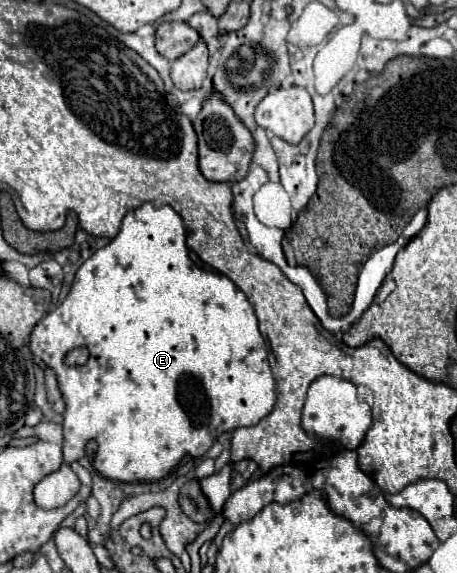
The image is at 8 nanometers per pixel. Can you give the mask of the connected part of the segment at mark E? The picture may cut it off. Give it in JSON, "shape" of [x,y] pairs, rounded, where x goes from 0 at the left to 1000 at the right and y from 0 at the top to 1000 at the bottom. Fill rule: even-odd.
{"shape":[[[317,354],[300,368],[282,368],[265,389],[260,410],[239,428],[230,428],[225,435],[204,442],[168,469],[168,480],[164,480],[164,490],[155,497],[147,522],[120,543],[103,546],[72,571],[68,592],[63,592],[68,616],[125,651],[125,665],[129,665],[129,675],[133,675],[133,686],[138,686],[142,707],[147,707],[142,724],[138,724],[142,728],[142,735],[138,735],[142,808],[173,805],[186,794],[190,766],[208,766],[217,777],[217,787],[208,794],[208,818],[225,832],[234,832],[243,839],[269,839],[269,843],[348,839],[348,836],[365,832],[405,794],[444,798],[462,784],[462,777],[470,773],[470,766],[479,759],[488,759],[497,752],[514,752],[523,745],[558,742],[593,721],[602,696],[606,696],[606,668],[602,668],[602,658],[589,640],[584,602],[575,599],[575,588],[562,574],[562,553],[554,546],[554,536],[545,532],[540,518],[519,504],[519,497],[501,483],[492,483],[484,476],[466,476],[466,473],[453,476],[453,473],[435,469],[409,445],[405,417],[409,417],[409,407],[405,407],[400,386],[370,358],[335,361],[330,354]],[[168,606],[190,606],[199,623],[177,640],[147,640],[138,627],[151,613],[160,613]]]}

